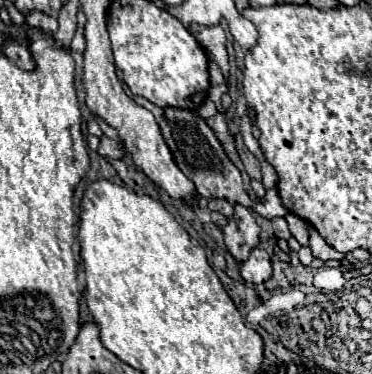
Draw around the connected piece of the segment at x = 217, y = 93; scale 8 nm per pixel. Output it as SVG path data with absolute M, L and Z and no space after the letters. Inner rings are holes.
M225 83L213 85L213 87L209 89L209 99L217 105L217 111L221 111L221 113L223 113L223 107L221 107L221 95L223 95L223 93L227 93L227 85L225 85Z

